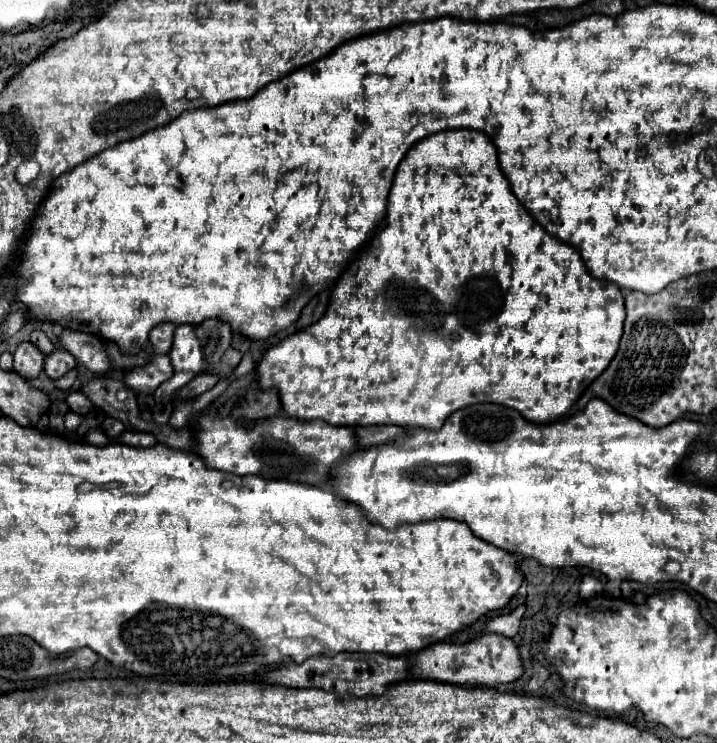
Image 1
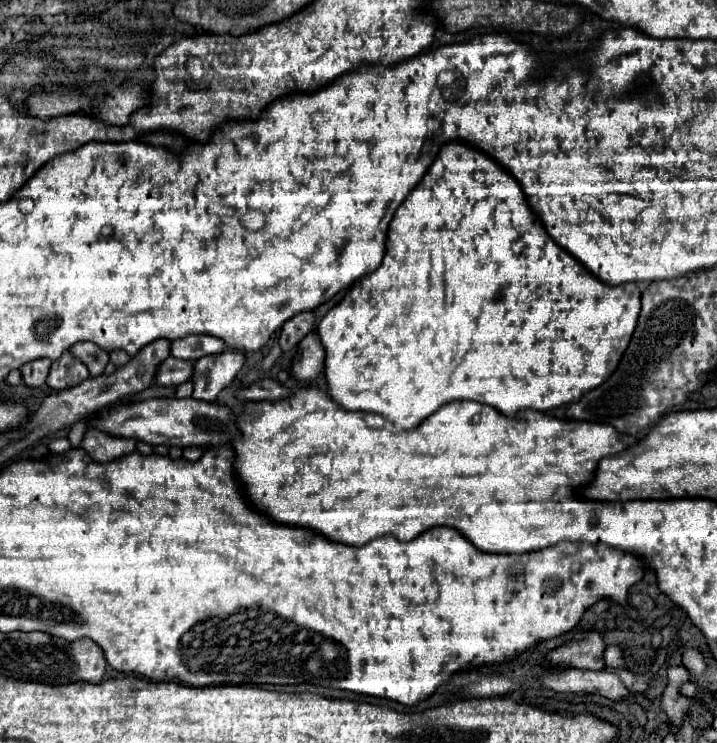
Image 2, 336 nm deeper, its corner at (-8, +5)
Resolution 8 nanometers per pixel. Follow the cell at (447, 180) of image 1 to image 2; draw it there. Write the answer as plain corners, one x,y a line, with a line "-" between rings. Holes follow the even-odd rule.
452,140
442,144
436,160
426,172
426,178
412,190
412,194
402,202
396,210
388,236
386,236
386,252
380,268
376,272
360,278
318,324
318,336
324,346
324,376
328,384
330,398
344,410
360,410
360,412
374,412
380,414
406,430
418,428
432,412
440,406
454,402
454,400
474,400
480,404
488,404
504,412
506,416
516,416
524,408
532,410
552,410
564,404
572,404
580,400
580,396
596,386
600,386
618,366
632,332
636,328
640,312
640,292
636,284
624,286
608,286
600,282
580,260
576,260
570,252
564,252
552,236
548,236
542,220
534,216
532,208
528,208
528,198
520,188
518,180
512,178
496,160
490,160
488,154
480,152
478,148
462,142

